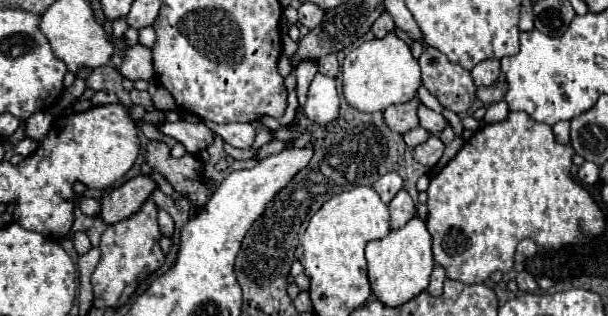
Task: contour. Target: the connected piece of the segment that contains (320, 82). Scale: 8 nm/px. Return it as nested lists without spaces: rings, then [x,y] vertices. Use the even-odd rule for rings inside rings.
[[[317,73],[309,85],[305,115],[317,125],[331,123],[339,113],[339,95],[335,89],[335,79]]]

